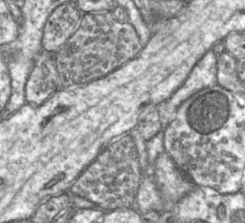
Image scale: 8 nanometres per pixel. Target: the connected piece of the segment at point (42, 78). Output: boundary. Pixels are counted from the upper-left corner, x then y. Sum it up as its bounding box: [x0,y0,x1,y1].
[25,50,59,106]

